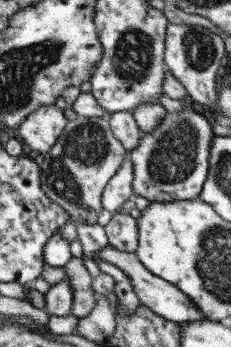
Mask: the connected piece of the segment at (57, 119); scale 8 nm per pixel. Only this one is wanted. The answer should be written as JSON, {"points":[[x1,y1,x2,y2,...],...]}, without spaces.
{"points":[[57,105,41,106,20,124,18,129,23,143,30,150,41,155,47,154,58,143,59,137,65,132,69,123,64,109]]}

